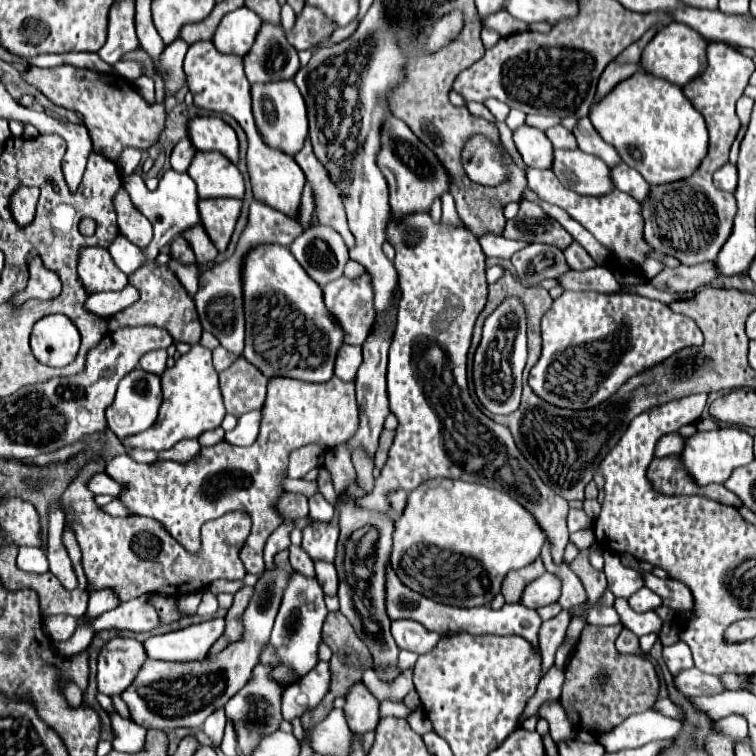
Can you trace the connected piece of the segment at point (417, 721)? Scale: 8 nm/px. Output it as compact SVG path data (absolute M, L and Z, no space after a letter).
M411 710L409 712L409 716L407 716L407 722L409 722L409 726L417 732L417 734L425 734L425 732L431 732L433 730L433 726L431 726L431 722L423 716L423 710Z

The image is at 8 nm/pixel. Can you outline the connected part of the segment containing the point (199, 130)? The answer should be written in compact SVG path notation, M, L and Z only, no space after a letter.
M217 116L193 118L193 122L189 122L189 138L197 150L217 150L233 164L239 162L239 138L235 130Z

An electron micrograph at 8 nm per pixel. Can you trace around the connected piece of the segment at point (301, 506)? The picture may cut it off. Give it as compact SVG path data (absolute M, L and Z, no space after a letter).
M293 492L283 494L277 508L283 514L283 518L293 518L293 520L295 518L305 518L309 514L307 498L303 494L293 494Z

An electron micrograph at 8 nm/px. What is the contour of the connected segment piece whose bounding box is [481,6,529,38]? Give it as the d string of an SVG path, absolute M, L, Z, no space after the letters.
M503 6L499 12L493 12L493 14L485 16L485 18L481 18L481 26L497 32L501 38L513 36L513 34L521 34L521 32L527 32L527 30L529 30L529 24L513 18L513 16L507 12L505 6Z

